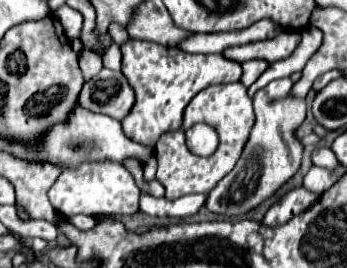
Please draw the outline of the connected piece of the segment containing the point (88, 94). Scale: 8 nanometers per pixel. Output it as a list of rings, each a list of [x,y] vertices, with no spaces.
[[[101,69],[93,79],[83,83],[77,101],[87,111],[105,113],[121,121],[131,111],[135,95],[121,73]]]

